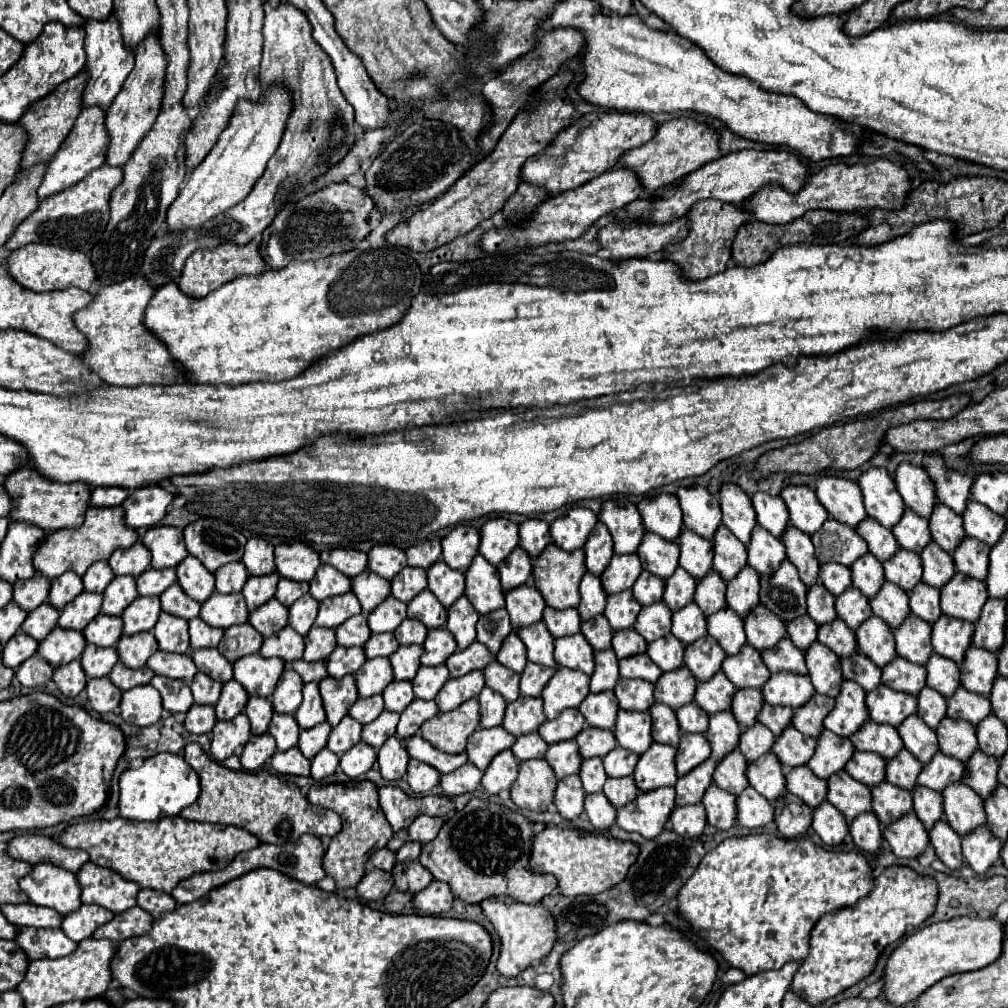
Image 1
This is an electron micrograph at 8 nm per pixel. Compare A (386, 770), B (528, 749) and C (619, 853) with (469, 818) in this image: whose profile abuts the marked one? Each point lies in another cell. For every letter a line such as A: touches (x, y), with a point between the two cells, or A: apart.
A: apart
B: apart
C: touches (536, 871)

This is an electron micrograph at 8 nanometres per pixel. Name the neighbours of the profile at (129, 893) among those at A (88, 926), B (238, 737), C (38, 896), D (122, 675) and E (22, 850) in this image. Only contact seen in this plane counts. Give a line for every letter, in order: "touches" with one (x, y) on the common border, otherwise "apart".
A: touches (100, 905)
B: apart
C: touches (80, 888)
D: apart
E: touches (82, 866)

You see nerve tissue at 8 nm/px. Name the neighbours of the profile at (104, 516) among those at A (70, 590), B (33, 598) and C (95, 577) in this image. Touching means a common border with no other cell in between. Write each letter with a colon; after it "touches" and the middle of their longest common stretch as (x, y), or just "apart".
A: touches (65, 572)
B: touches (44, 575)
C: touches (92, 565)

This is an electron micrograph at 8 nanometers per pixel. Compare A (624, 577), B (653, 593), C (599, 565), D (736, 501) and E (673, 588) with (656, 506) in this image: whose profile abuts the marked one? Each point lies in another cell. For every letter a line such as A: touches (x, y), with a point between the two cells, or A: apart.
A: apart
B: apart
C: apart
D: apart
E: apart

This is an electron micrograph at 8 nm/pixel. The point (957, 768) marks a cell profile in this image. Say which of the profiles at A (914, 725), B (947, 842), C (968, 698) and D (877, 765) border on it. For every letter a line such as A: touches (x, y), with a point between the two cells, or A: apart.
A: touches (931, 756)
B: apart
C: apart
D: apart

